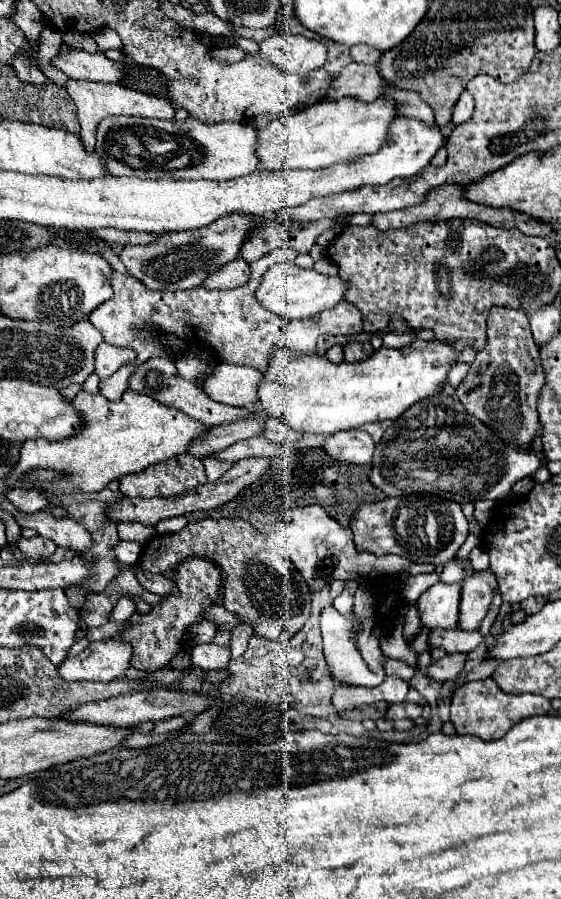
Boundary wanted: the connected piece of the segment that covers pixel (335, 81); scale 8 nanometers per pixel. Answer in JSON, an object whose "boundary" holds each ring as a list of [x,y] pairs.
{"boundary":[[[350,62],[338,76],[332,78],[332,84],[326,92],[326,100],[340,100],[340,98],[356,98],[362,102],[374,102],[380,98],[384,90],[384,80],[378,76],[376,66]]]}

